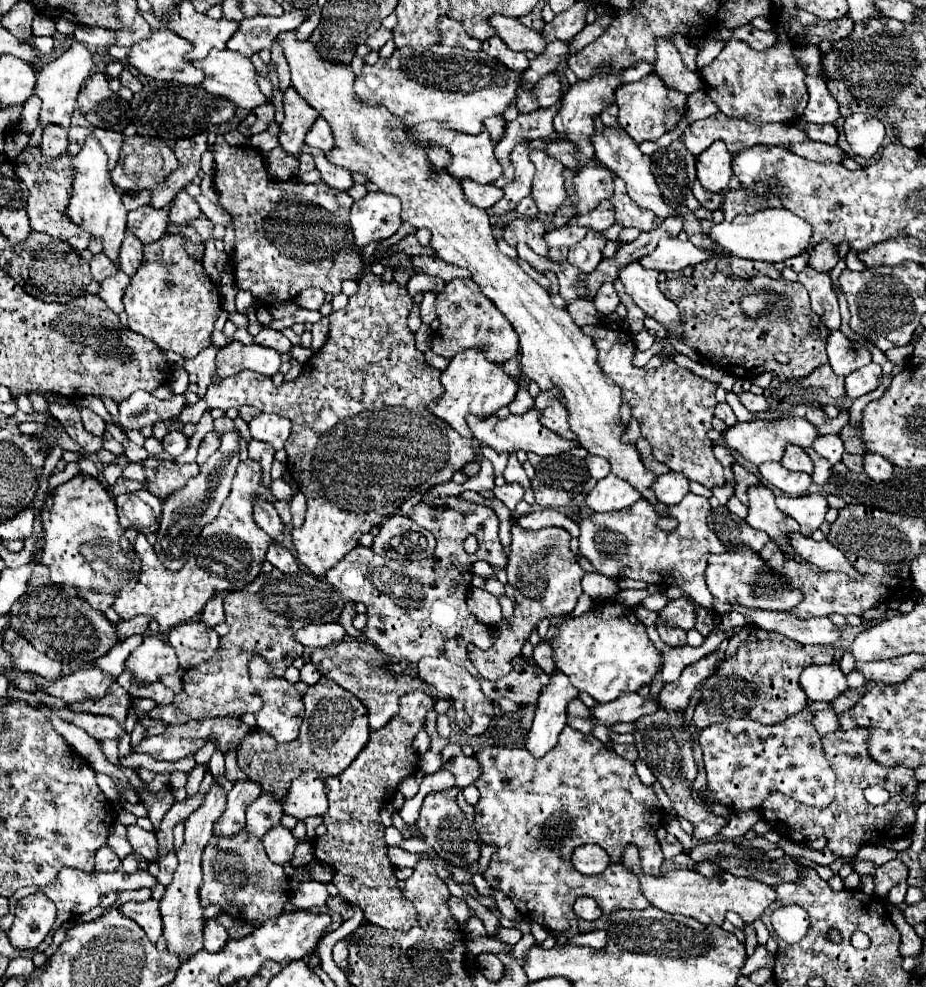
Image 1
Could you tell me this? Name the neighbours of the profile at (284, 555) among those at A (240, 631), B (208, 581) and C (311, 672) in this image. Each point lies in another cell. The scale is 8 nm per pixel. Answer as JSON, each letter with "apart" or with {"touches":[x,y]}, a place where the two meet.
{"A":{"touches":[285,572]},"B":{"touches":[266,549]},"C":"apart"}

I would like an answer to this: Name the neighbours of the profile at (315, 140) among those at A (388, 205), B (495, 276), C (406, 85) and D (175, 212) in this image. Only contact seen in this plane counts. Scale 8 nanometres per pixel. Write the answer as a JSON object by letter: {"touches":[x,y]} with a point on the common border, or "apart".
{"A":"apart","B":{"touches":[331,132]},"C":"apart","D":"apart"}

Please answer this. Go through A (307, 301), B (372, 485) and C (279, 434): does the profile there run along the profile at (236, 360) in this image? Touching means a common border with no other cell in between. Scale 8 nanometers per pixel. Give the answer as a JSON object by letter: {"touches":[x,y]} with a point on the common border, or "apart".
{"A":"apart","B":{"touches":[248,370]},"C":"apart"}

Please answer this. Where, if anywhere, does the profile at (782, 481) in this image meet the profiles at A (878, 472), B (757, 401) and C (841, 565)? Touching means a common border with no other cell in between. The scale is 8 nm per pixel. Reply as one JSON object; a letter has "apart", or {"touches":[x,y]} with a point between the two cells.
{"A":"apart","B":"apart","C":"apart"}

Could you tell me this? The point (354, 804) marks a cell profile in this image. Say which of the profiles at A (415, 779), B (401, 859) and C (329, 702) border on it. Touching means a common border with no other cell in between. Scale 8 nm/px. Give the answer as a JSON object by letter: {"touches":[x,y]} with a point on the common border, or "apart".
{"A":{"touches":[405,778]},"B":{"touches":[389,858]},"C":{"touches":[354,759]}}

